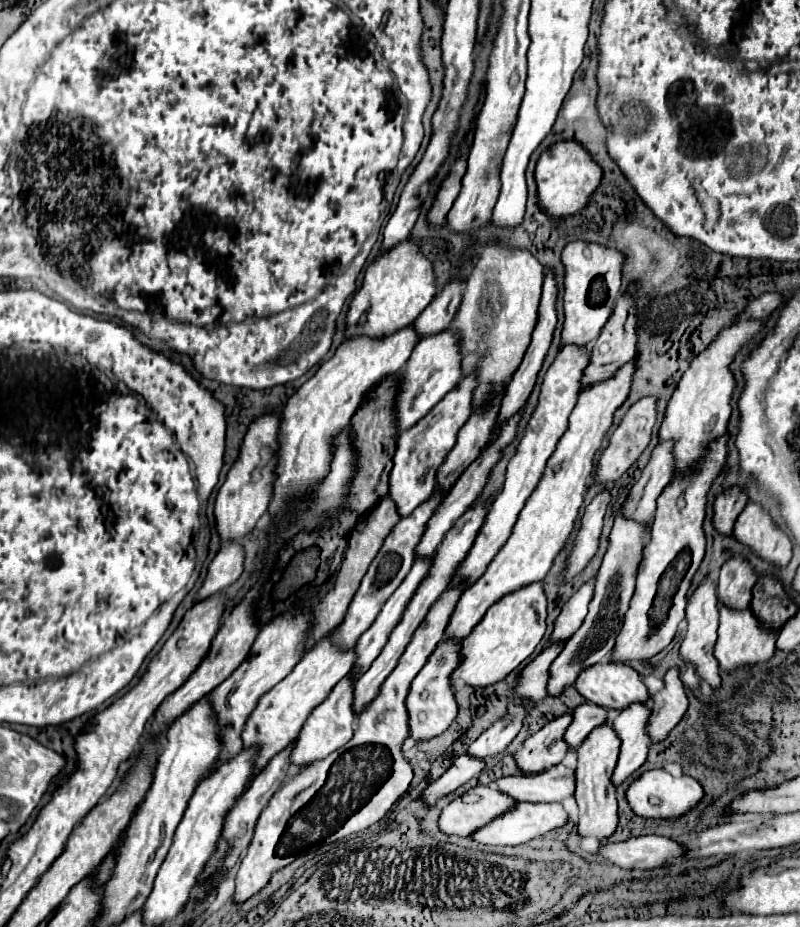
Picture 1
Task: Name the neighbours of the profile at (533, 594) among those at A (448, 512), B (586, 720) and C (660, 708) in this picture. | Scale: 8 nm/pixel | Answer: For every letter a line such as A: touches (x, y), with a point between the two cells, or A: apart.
A: apart
B: apart
C: apart

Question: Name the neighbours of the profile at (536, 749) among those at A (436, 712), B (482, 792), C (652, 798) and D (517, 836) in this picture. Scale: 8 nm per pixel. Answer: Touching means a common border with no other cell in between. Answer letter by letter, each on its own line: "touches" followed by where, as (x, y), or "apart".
A: apart
B: apart
C: apart
D: apart

